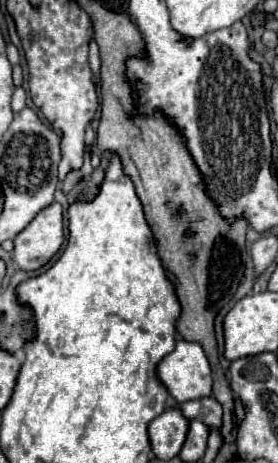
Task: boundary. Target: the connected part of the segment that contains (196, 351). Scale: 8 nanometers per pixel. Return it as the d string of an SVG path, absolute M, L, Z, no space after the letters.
M178 340L176 348L158 364L158 378L180 404L212 396L210 364L202 346Z

